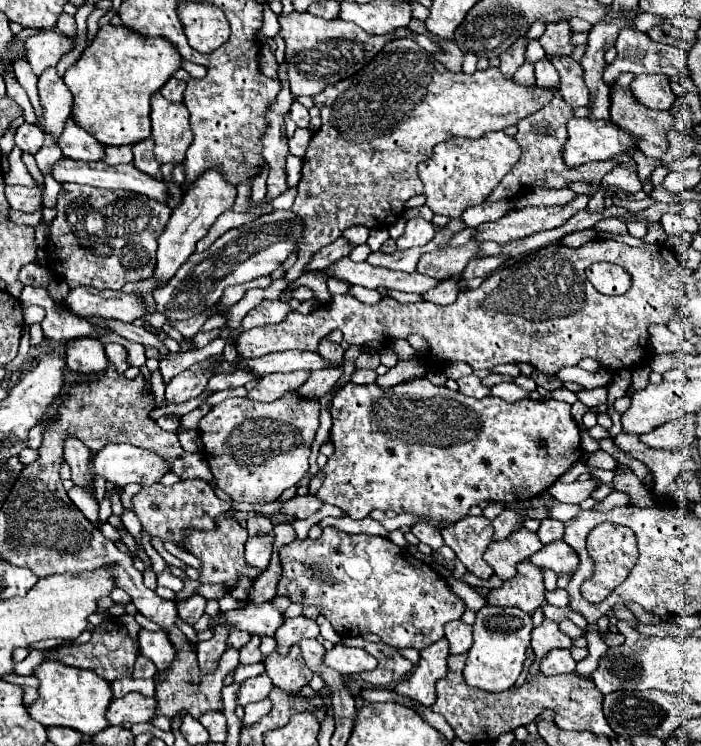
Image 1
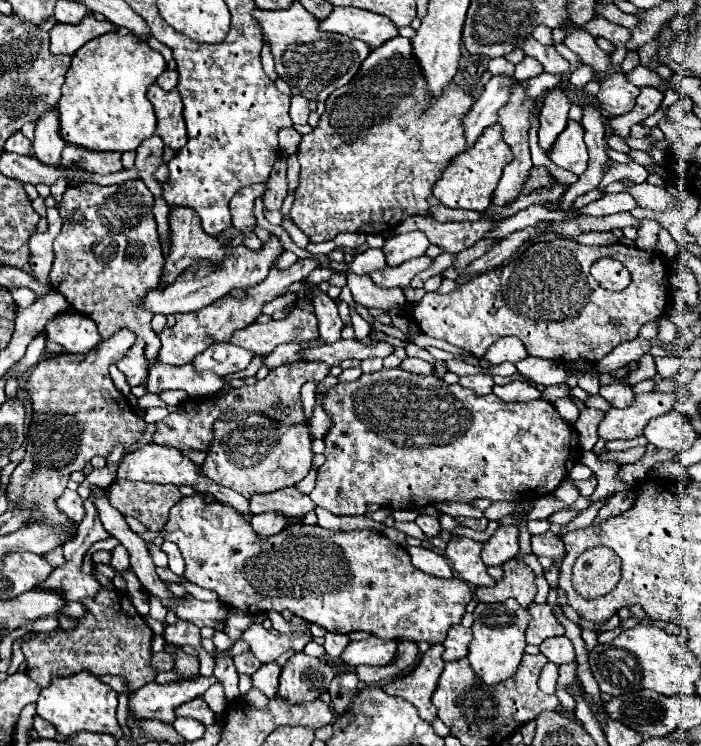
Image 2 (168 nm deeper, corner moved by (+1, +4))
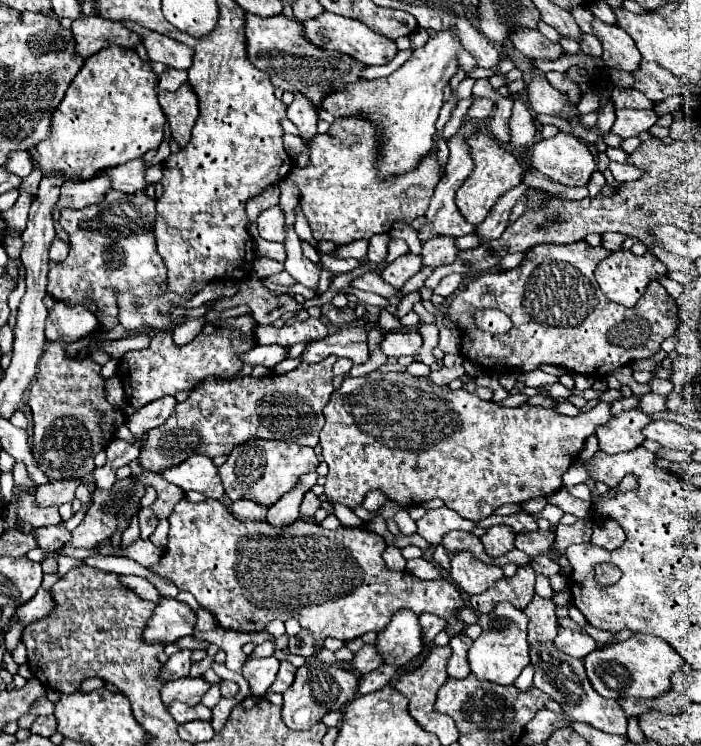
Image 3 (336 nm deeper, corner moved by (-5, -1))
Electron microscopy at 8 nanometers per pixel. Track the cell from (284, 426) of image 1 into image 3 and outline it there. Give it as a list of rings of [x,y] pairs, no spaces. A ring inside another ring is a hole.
[[[252,439],[242,445],[236,445],[230,451],[228,461],[222,467],[218,467],[218,473],[230,501],[252,499],[256,503],[270,507],[272,503],[278,501],[278,497],[292,491],[300,483],[300,477],[304,473],[316,471],[316,467],[318,467],[318,457],[312,447],[288,441]]]

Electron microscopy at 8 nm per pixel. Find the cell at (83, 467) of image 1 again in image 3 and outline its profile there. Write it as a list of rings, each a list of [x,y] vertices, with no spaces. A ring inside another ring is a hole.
[[[160,595],[160,601],[154,609],[154,615],[144,631],[148,643],[174,643],[180,637],[186,637],[194,631],[196,613],[190,605],[178,599],[166,599]]]

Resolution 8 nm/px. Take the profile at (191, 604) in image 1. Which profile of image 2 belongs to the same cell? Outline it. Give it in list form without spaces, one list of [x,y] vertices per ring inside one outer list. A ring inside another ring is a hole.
[[[176,620],[176,624],[166,626],[164,640],[172,642],[172,646],[198,646],[200,648],[200,628],[190,622]]]

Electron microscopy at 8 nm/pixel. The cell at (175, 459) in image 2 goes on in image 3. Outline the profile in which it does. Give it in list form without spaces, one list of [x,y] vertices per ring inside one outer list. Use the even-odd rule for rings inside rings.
[[[188,457],[180,465],[164,469],[160,475],[162,479],[178,485],[182,491],[198,491],[212,499],[224,497],[224,489],[218,479],[218,467],[212,463],[210,457]]]

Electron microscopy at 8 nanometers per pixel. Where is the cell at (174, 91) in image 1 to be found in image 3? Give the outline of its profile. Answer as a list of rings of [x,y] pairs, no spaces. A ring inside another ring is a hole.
[[[166,69],[166,71],[160,75],[158,87],[160,87],[160,89],[166,89],[166,91],[174,91],[174,89],[178,89],[178,87],[184,85],[184,83],[186,83],[186,71]]]

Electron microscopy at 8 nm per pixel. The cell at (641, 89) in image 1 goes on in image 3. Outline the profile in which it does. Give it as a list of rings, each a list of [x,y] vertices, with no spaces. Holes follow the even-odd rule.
[[[622,109],[616,111],[616,121],[612,125],[612,133],[620,135],[622,139],[636,137],[642,131],[648,131],[656,123],[658,115],[654,109],[642,109],[642,111],[632,111],[632,109]]]

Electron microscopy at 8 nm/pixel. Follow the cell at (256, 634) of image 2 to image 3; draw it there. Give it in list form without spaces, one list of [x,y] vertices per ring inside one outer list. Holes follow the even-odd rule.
[[[276,655],[260,657],[260,659],[248,659],[244,663],[242,675],[248,679],[254,695],[264,695],[268,691],[270,683],[276,679],[278,667],[280,667],[280,659],[276,659]]]

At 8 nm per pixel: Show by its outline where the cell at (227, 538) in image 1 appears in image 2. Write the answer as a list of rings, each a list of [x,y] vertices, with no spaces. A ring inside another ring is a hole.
[[[192,494],[180,498],[172,506],[168,522],[162,530],[162,538],[178,544],[184,564],[186,580],[212,590],[218,594],[222,604],[244,614],[260,612],[282,612],[290,610],[294,616],[304,618],[310,624],[322,626],[326,632],[350,634],[350,632],[370,632],[378,638],[414,640],[414,642],[444,642],[450,626],[460,624],[466,604],[472,600],[470,586],[460,578],[436,578],[420,572],[410,562],[408,552],[396,542],[388,540],[384,534],[374,530],[352,530],[334,532],[320,526],[308,526],[302,522],[290,522],[280,534],[272,538],[260,538],[250,522],[232,506],[220,502],[204,502],[202,494]]]

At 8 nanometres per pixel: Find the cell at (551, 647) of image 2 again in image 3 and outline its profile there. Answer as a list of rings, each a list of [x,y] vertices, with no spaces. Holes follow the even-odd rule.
[[[560,629],[554,639],[554,645],[566,655],[576,657],[576,659],[586,657],[588,653],[596,649],[596,641],[590,635],[580,633],[580,631],[570,631],[570,629]]]

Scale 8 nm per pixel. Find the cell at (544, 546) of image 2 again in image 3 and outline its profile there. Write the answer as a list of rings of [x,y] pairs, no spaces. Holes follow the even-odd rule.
[[[548,529],[548,531],[534,531],[534,533],[518,533],[516,549],[524,551],[530,557],[544,555],[544,553],[548,553],[552,549],[554,539],[556,539],[556,535],[554,535],[552,529]]]

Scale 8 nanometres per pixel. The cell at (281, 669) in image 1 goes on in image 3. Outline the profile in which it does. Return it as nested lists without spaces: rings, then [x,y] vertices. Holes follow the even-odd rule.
[[[308,657],[308,661],[296,671],[296,679],[290,685],[290,689],[282,695],[282,719],[290,729],[310,729],[314,723],[318,723],[328,711],[342,709],[346,701],[350,701],[356,693],[356,675],[338,667],[338,665],[326,665],[318,661],[316,657]]]

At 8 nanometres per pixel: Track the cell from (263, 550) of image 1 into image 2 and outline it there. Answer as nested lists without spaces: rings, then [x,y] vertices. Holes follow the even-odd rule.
[[[256,514],[250,518],[250,524],[256,530],[256,534],[272,536],[272,534],[278,534],[288,524],[288,516],[284,516],[284,514]]]

